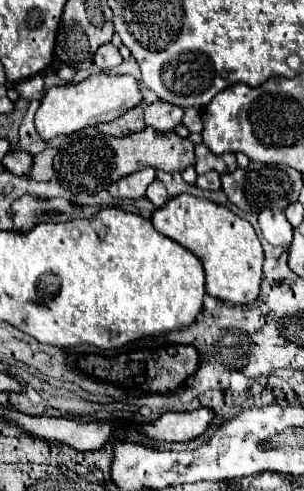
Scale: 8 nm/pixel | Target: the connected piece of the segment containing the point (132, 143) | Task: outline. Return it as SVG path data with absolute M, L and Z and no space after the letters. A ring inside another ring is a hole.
M87 127L67 135L55 157L57 179L73 193L97 193L125 175L141 171L149 165L161 171L185 171L189 165L195 165L193 143L189 139L181 139L173 131L157 133L151 127L145 127L141 133L133 133L129 137L111 137L101 133L97 127Z

